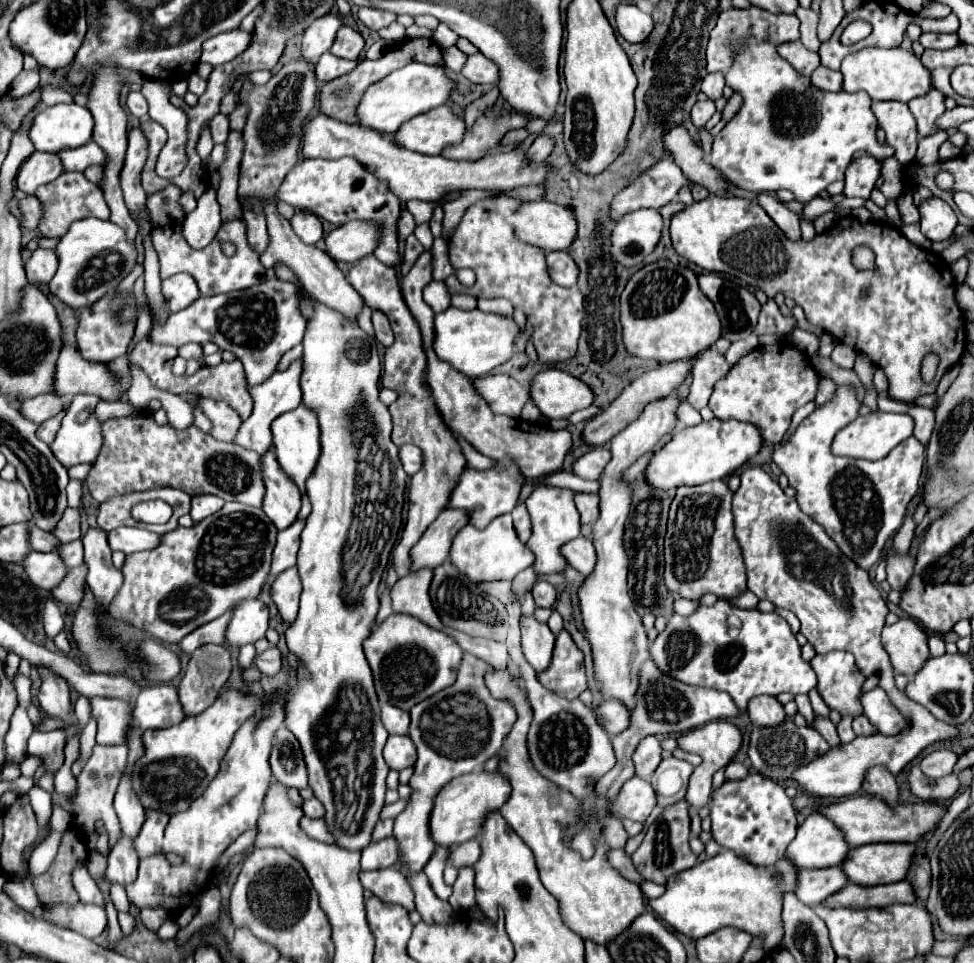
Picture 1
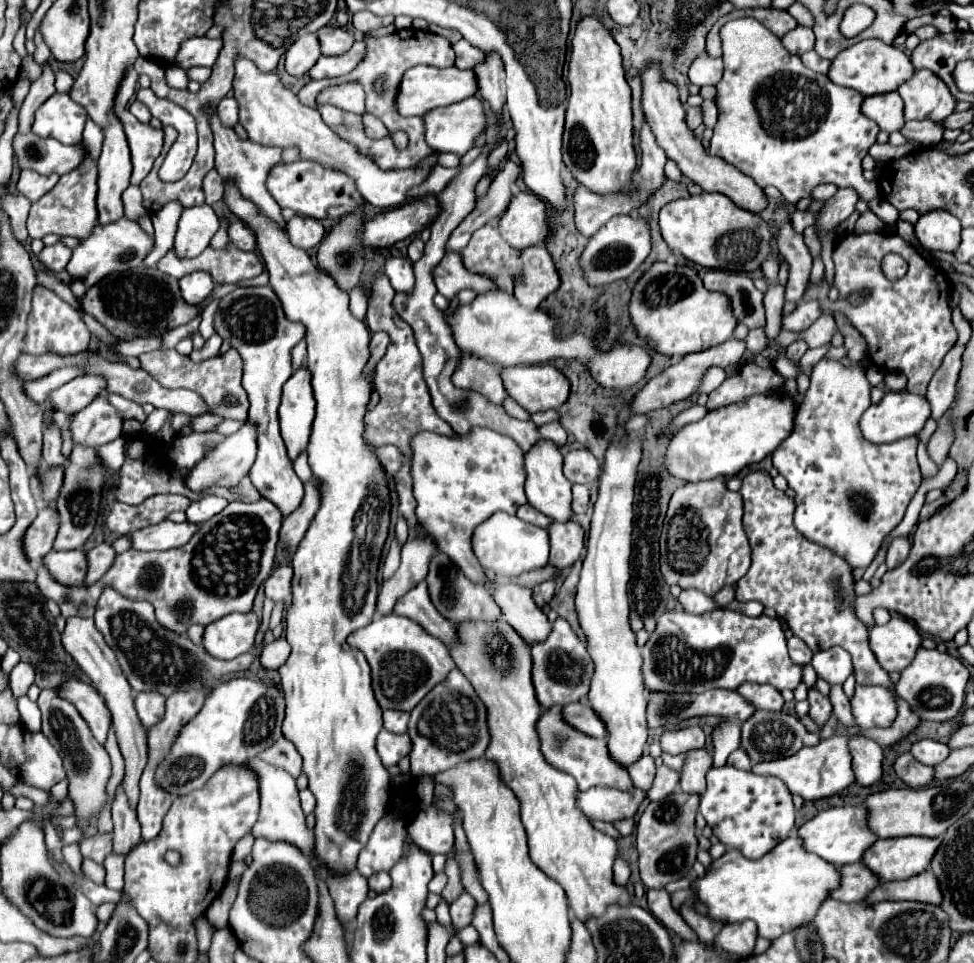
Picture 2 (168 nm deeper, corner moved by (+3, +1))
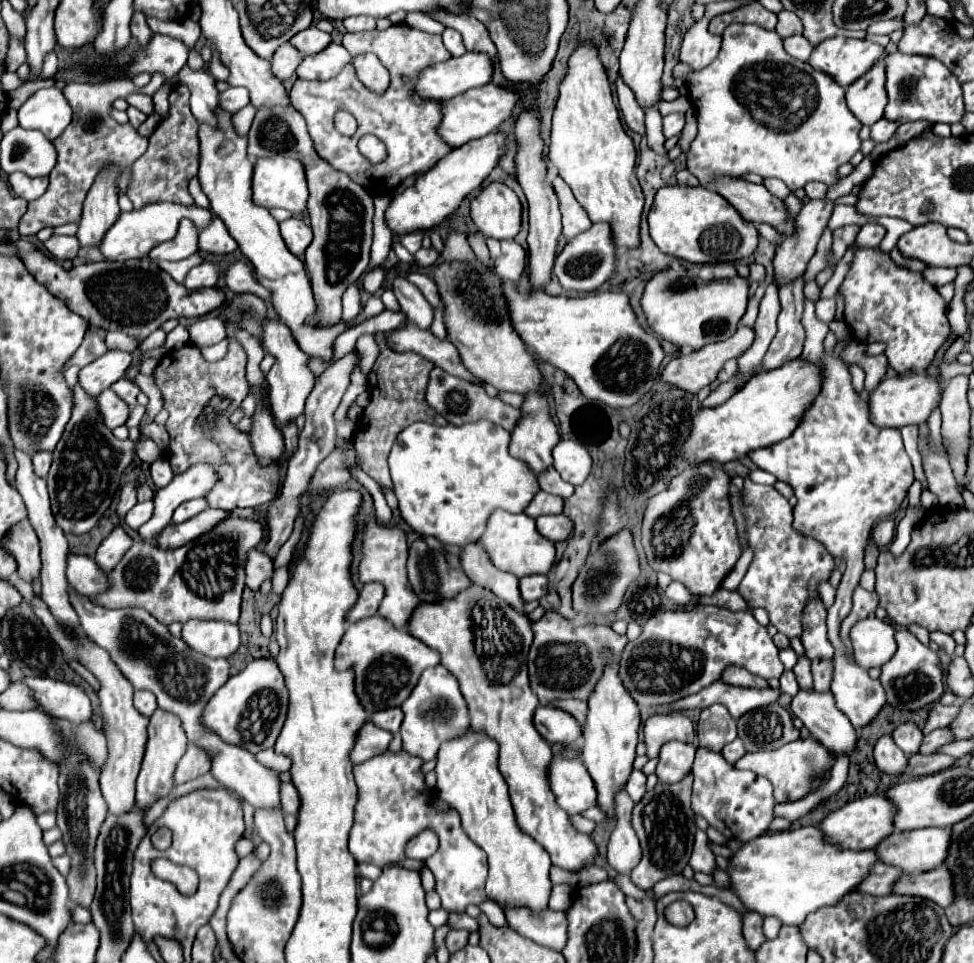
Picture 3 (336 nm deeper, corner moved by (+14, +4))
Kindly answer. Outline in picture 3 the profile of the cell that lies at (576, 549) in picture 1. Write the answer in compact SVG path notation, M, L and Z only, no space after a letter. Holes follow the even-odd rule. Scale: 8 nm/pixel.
M542 515L536 519L536 525L538 531L552 543L566 539L572 533L572 521L566 515Z

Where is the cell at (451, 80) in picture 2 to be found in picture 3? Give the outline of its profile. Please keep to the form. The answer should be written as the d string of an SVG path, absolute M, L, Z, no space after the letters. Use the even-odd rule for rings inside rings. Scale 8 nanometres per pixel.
M470 51L422 71L416 81L416 93L424 99L452 99L462 91L490 83L492 75L494 61L488 55Z

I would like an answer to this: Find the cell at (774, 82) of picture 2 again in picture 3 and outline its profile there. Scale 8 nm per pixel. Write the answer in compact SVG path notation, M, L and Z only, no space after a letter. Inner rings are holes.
M732 23L724 29L724 41L718 57L698 71L676 63L674 79L680 77L686 79L688 97L698 121L698 135L688 151L688 171L698 177L702 187L714 189L712 183L718 177L740 177L744 173L782 179L790 191L796 191L810 181L832 185L838 181L838 165L848 163L850 157L860 151L858 131L862 123L846 107L844 89L826 73L790 57L776 31L768 31L758 25Z

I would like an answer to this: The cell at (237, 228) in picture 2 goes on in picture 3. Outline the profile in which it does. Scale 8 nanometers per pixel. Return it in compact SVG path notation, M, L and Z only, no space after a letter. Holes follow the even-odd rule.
M214 219L206 229L200 231L198 235L198 251L208 253L208 255L228 255L238 249L236 241L230 237L228 229L224 227L222 219Z

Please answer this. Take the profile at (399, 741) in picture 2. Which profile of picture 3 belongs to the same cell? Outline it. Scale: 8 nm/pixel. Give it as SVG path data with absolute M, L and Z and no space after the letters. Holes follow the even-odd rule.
M366 721L358 735L356 735L356 741L354 741L354 749L350 753L350 759L352 763L362 763L362 761L368 761L370 757L374 755L380 755L388 749L392 741L392 735L380 727L376 727L374 723Z

